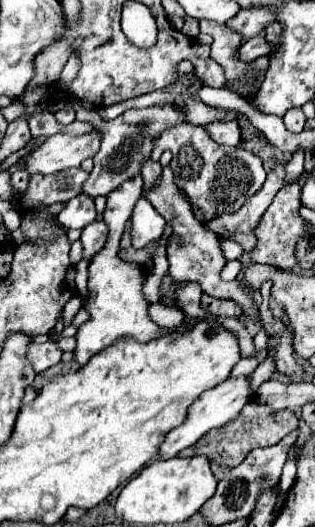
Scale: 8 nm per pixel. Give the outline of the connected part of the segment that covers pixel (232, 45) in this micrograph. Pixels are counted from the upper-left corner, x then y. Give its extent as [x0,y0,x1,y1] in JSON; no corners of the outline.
[198,20,268,80]

